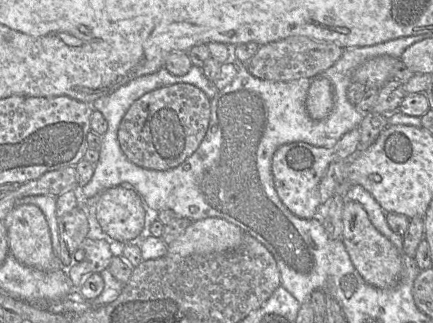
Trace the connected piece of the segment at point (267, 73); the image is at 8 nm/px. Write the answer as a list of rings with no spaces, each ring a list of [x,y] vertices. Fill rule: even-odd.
[[[292,36],[279,41],[260,45],[256,54],[247,62],[246,68],[253,76],[262,80],[290,82],[301,78],[321,76],[342,56],[344,48],[339,45],[317,41],[305,36]]]

